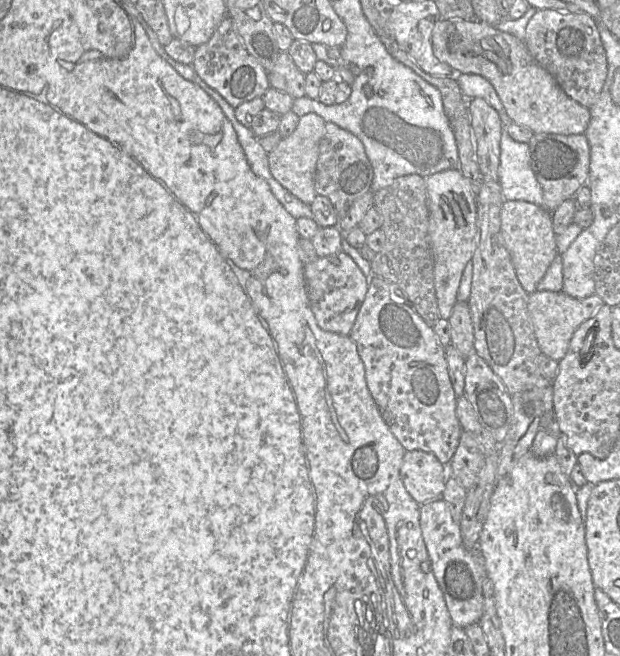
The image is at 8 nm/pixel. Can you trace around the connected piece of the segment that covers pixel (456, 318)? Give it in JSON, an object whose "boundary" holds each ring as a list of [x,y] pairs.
{"boundary":[[[457,301],[450,318],[451,345],[465,358],[475,352],[474,327],[468,302]]]}

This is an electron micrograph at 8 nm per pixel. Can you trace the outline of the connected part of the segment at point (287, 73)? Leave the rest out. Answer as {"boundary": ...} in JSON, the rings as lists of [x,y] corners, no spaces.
{"boundary":[[[285,51],[279,53],[274,67],[268,72],[270,87],[294,99],[305,96],[305,76]]]}

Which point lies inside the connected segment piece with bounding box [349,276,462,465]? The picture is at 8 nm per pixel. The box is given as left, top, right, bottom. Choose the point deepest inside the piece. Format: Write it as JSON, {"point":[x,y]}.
{"point":[406,370]}

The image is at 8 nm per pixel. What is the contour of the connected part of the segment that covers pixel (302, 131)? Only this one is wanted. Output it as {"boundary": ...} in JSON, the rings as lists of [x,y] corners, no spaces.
{"boundary":[[[315,113],[299,117],[293,133],[282,138],[274,150],[268,153],[268,164],[271,175],[292,195],[310,205],[317,193],[314,186],[314,174],[319,157],[319,145],[324,135],[325,121]]]}

